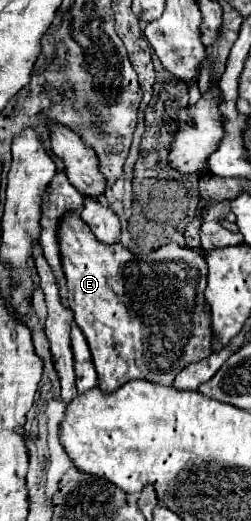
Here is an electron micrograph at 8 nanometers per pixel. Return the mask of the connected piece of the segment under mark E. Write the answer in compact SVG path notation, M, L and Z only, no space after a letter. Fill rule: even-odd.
M72 212L72 214L66 214L60 222L60 230L58 230L58 240L60 240L60 252L62 252L62 268L64 268L64 274L66 274L66 284L68 284L68 306L70 310L74 312L74 322L78 324L78 328L82 330L82 334L86 336L86 342L90 346L90 352L92 352L92 362L96 366L96 372L98 372L98 388L102 392L114 392L118 390L120 386L124 386L126 382L130 380L136 380L136 378L142 378L142 380L148 380L148 382L154 382L154 384L162 384L162 386L172 386L176 374L186 368L188 364L192 362L198 362L202 358L208 358L212 354L210 350L210 338L212 338L212 332L210 332L210 312L206 310L206 300L204 300L204 290L206 290L206 274L208 274L208 266L206 266L206 260L196 254L194 250L190 248L182 248L178 244L166 244L162 248L156 250L156 254L152 256L140 256L140 254L132 254L128 248L124 248L120 242L116 242L114 246L106 246L104 242L98 242L92 234L92 230L82 222L80 214L78 212ZM146 356L152 356L152 362L146 362Z

